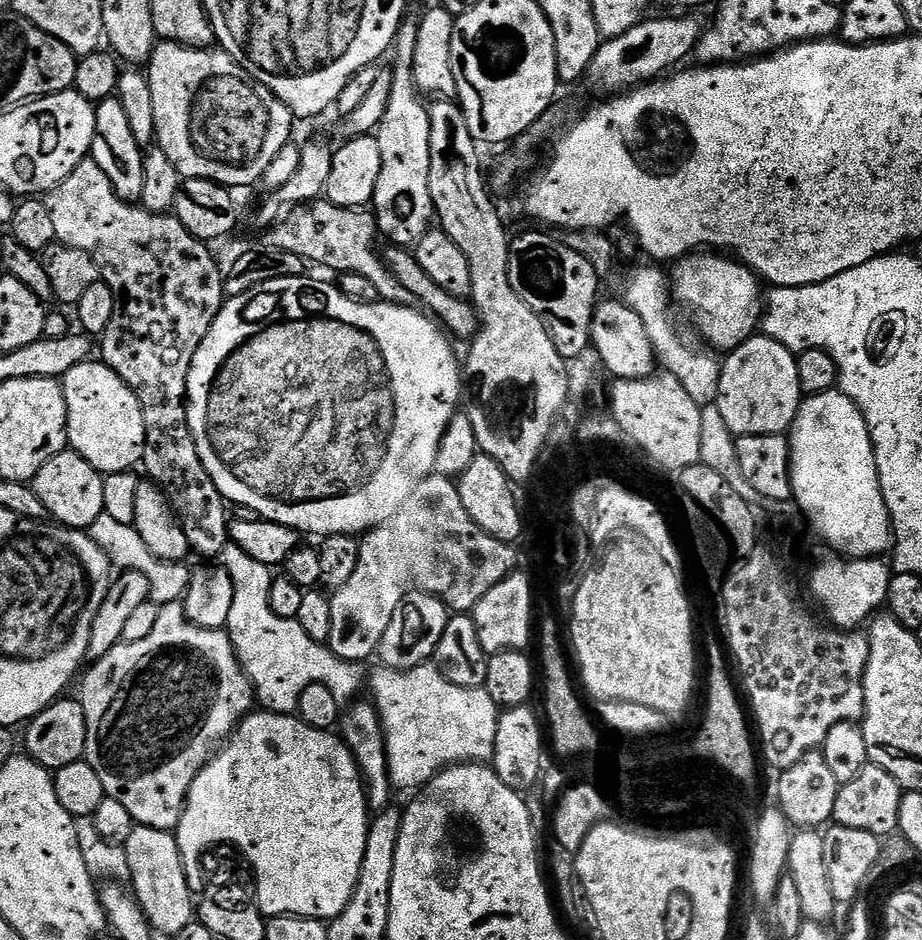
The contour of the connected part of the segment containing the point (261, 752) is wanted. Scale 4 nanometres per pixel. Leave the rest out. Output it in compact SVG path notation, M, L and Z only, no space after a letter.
M256 710L245 716L236 725L236 731L209 760L208 765L198 774L198 778L194 778L188 791L188 801L184 803L184 813L180 819L180 825L174 829L174 835L180 847L182 862L186 866L190 866L195 861L198 845L206 843L211 838L235 838L236 844L244 844L246 849L250 850L252 864L256 864L254 870L256 904L265 917L314 916L325 922L331 922L338 914L342 914L342 910L346 910L346 906L354 894L354 886L358 882L358 874L362 870L362 858L366 854L369 823L368 796L364 792L364 780L360 776L360 767L356 765L354 754L345 746L337 733L326 728L310 726L306 721L292 714Z

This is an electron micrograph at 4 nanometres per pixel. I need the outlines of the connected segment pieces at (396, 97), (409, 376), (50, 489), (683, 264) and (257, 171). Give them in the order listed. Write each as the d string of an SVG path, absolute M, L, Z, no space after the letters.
M405 19L396 31L396 39L390 49L392 68L390 67L390 94L386 114L382 114L380 127L374 135L378 150L382 150L382 174L378 174L378 186L374 186L374 198L371 207L376 217L376 227L389 236L396 246L415 246L433 227L436 207L430 198L430 118L428 108L423 104L420 88L414 82L414 49L418 46L419 23L415 19Z
M312 274L274 278L270 282L262 282L242 294L225 299L224 306L214 318L214 322L202 342L202 346L198 346L198 350L194 354L194 362L190 366L190 374L188 375L188 425L192 431L194 442L198 446L198 454L202 458L202 466L206 466L214 486L218 486L218 490L223 494L225 501L229 505L241 504L242 507L249 508L252 511L249 513L255 514L259 519L272 520L275 524L281 524L287 528L295 528L301 534L313 532L316 538L342 536L345 534L363 534L371 528L387 525L392 517L396 515L398 506L402 506L402 502L406 502L406 494L410 494L410 490L414 490L414 486L418 486L418 482L422 482L422 478L433 475L436 459L438 458L438 446L442 442L442 434L446 432L446 426L452 421L452 417L457 415L459 408L456 407L459 404L461 407L462 364L461 361L460 364L456 361L456 352L452 349L451 343L453 344L453 341L446 335L445 329L431 315L425 314L415 307L407 304L390 304L387 302L359 304L350 298L346 298L346 294L342 294L335 283L327 284L324 280L315 280Z
M71 450L59 452L54 458L50 458L50 462L46 462L46 466L42 466L42 470L38 470L38 474L30 483L38 498L42 498L45 513L68 528L88 530L95 519L104 514L102 502L104 476L77 452Z
M697 250L680 257L671 268L671 295L681 309L684 307L688 311L705 345L713 344L708 346L731 350L757 331L762 318L762 284L756 273L751 272L746 265L716 250Z
M161 43L152 52L152 58L146 65L146 75L150 82L150 94L154 94L154 126L156 127L156 139L158 146L163 149L166 158L174 162L178 174L184 180L213 180L215 184L222 184L229 189L244 188L247 184L263 181L266 166L274 159L274 154L282 150L293 139L292 123L294 117L292 112L283 104L274 93L262 82L258 82L236 59L223 50L211 48L188 48L185 44Z

